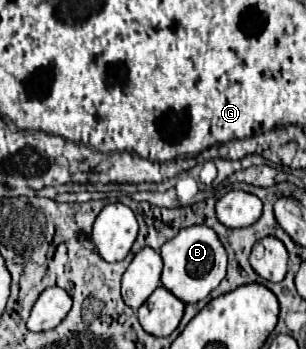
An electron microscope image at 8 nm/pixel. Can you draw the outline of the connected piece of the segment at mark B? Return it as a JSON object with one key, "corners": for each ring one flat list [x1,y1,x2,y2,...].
{"corners":[[191,226,179,230,175,238,163,244,161,256,165,262,161,284,183,304,195,304,207,298,227,274,227,252,209,226]]}

